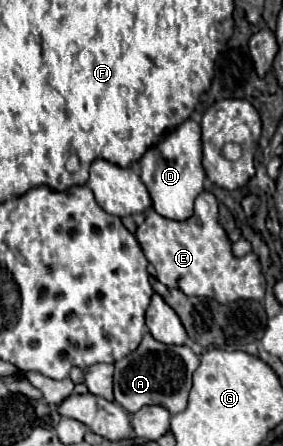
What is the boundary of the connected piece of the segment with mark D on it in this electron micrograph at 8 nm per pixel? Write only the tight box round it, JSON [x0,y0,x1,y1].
[139,119,205,219]

